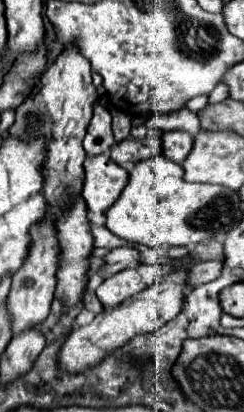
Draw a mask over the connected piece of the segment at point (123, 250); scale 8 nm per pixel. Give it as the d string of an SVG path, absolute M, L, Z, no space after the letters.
M125 245L125 247L117 247L117 249L111 249L105 257L103 257L105 265L103 265L103 273L119 273L127 267L137 267L139 265L139 253Z

